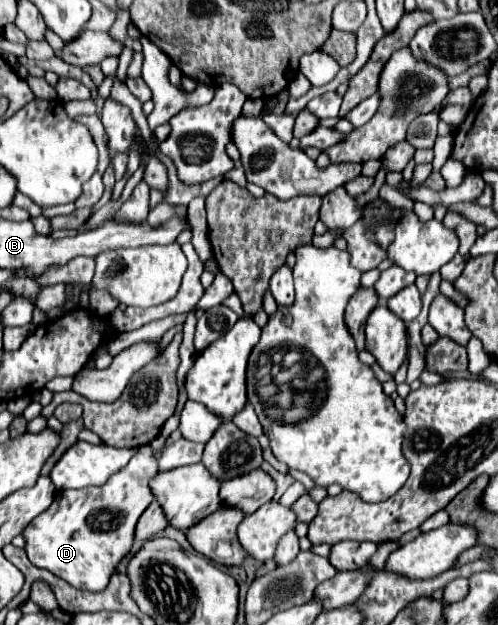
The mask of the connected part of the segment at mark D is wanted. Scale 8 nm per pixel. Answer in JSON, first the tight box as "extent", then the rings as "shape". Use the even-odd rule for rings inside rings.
{"extent":[22,444,158,591],"shape":[[[150,444],[138,448],[126,469],[110,477],[102,487],[58,491],[52,505],[36,515],[22,531],[28,559],[42,569],[56,573],[70,585],[86,591],[102,591],[118,561],[130,551],[134,525],[154,499],[150,481],[158,473],[158,459]]]}

